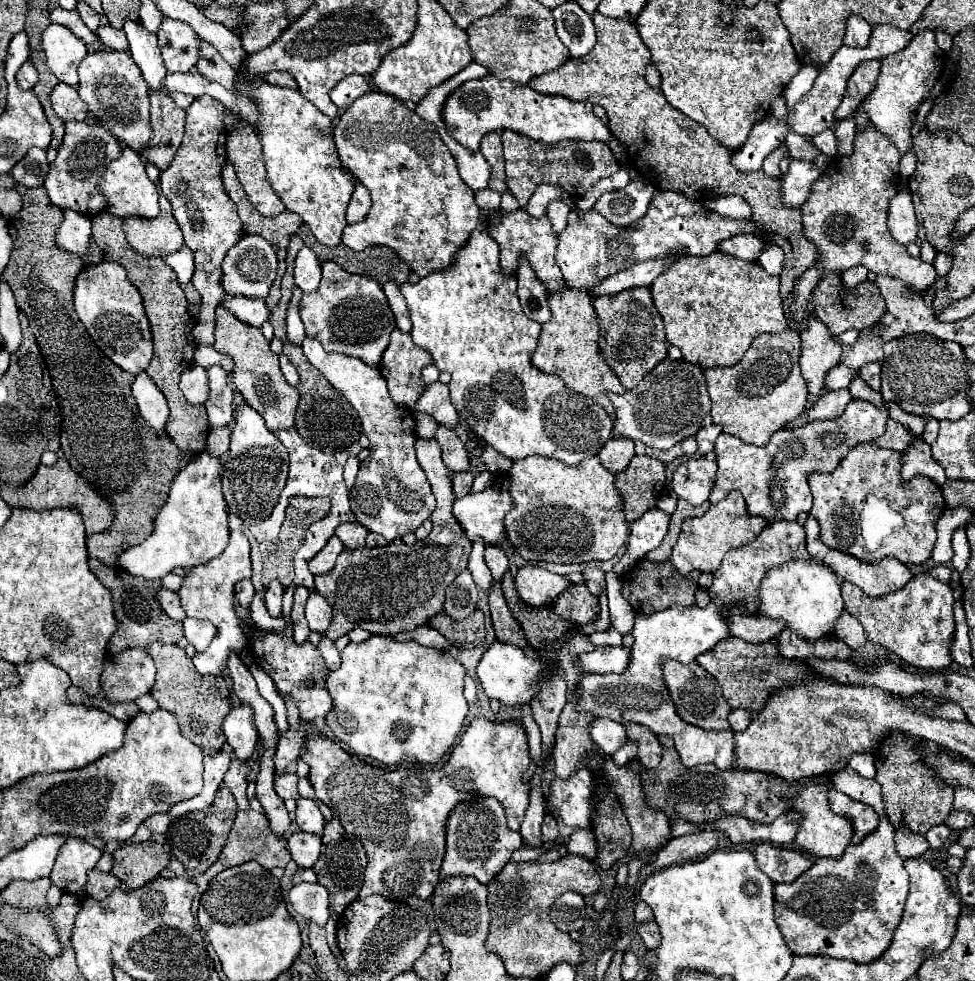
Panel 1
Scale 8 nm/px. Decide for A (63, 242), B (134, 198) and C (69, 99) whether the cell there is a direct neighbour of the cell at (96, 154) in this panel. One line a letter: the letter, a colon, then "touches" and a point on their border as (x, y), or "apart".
A: touches (77, 212)
B: touches (101, 179)
C: touches (75, 120)

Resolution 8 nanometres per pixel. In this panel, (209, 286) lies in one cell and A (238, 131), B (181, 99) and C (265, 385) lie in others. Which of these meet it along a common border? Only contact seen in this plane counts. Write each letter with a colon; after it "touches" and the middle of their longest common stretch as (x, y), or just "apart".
A: touches (225, 145)
B: touches (190, 104)
C: touches (214, 324)

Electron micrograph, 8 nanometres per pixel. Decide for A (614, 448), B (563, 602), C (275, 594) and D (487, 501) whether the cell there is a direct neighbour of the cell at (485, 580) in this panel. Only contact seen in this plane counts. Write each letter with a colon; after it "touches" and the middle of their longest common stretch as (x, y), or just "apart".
A: apart
B: apart
C: apart
D: touches (481, 538)

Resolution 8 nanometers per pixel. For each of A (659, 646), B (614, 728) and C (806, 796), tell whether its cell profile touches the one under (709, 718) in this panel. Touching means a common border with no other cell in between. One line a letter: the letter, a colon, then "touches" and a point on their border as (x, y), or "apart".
A: touches (672, 700)
B: apart
C: apart

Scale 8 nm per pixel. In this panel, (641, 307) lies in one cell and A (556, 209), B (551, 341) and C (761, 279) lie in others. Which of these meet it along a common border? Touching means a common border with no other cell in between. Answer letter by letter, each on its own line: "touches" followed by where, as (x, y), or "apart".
A: apart
B: touches (599, 347)
C: touches (659, 314)

